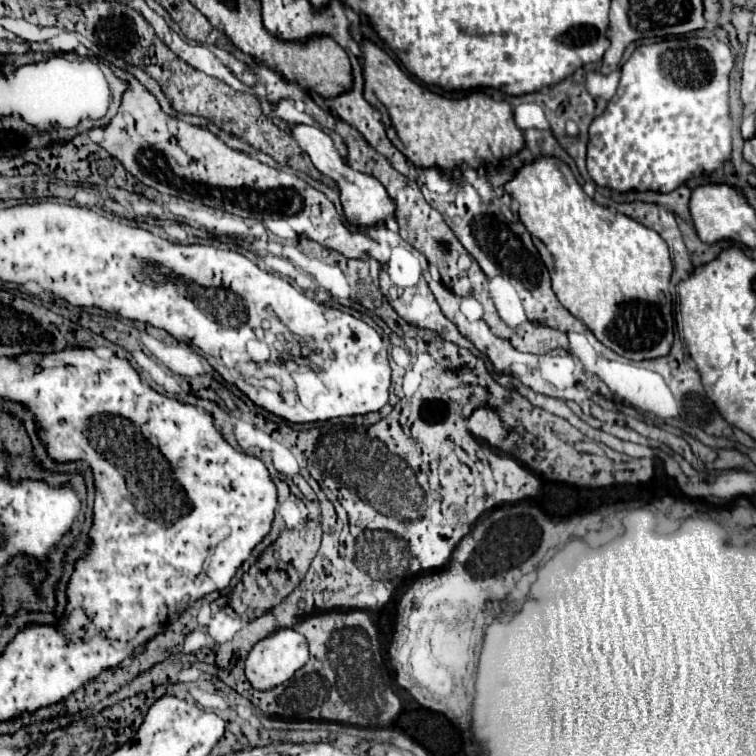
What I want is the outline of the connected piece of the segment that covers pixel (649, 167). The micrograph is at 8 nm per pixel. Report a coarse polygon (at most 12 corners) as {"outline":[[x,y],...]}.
{"outline":[[639,45],[587,171],[673,191],[731,155],[733,53]]}

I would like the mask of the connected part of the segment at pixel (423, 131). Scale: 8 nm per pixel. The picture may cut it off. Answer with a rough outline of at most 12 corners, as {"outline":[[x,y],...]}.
{"outline":[[361,39],[363,87],[401,153],[451,175],[525,139],[507,101],[449,99]]}

